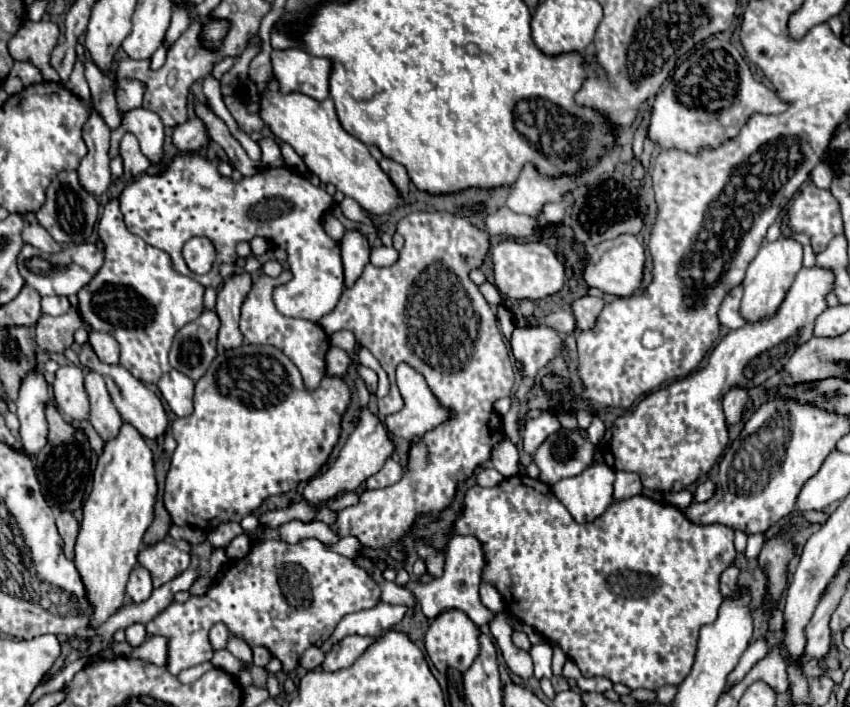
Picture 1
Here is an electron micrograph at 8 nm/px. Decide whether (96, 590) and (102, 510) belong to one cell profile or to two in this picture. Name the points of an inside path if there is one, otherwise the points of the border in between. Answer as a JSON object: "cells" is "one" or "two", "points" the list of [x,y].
{"cells":"one","points":[[108,546]]}

